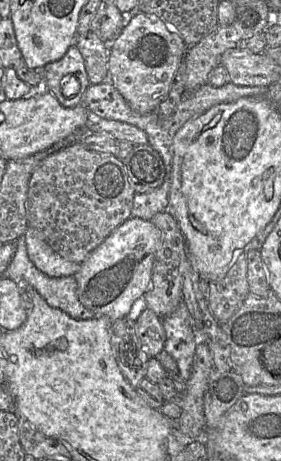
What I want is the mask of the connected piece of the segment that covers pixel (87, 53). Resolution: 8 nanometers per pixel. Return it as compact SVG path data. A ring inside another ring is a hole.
M88 31L78 38L76 46L84 59L90 84L95 85L109 80L109 44L102 41L95 33Z

